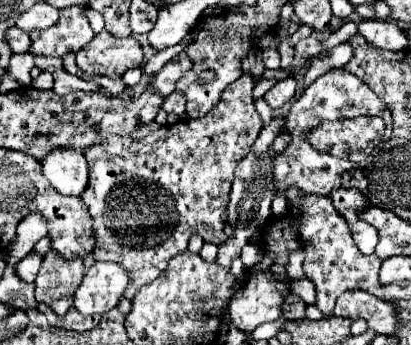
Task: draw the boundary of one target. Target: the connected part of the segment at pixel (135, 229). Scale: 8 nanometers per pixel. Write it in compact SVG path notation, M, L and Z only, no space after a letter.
M244 71L240 79L226 87L222 93L224 99L202 119L188 119L184 123L180 121L170 127L160 127L158 131L144 137L110 135L108 139L102 139L84 151L90 165L90 181L82 199L94 219L96 245L92 253L96 261L114 261L128 271L130 285L124 293L128 301L134 299L142 285L152 283L152 279L156 279L166 269L174 255L186 251L192 233L198 233L204 241L214 245L226 239L224 219L234 169L238 161L250 151L262 129L262 119L254 109L252 89L254 79L250 71Z

